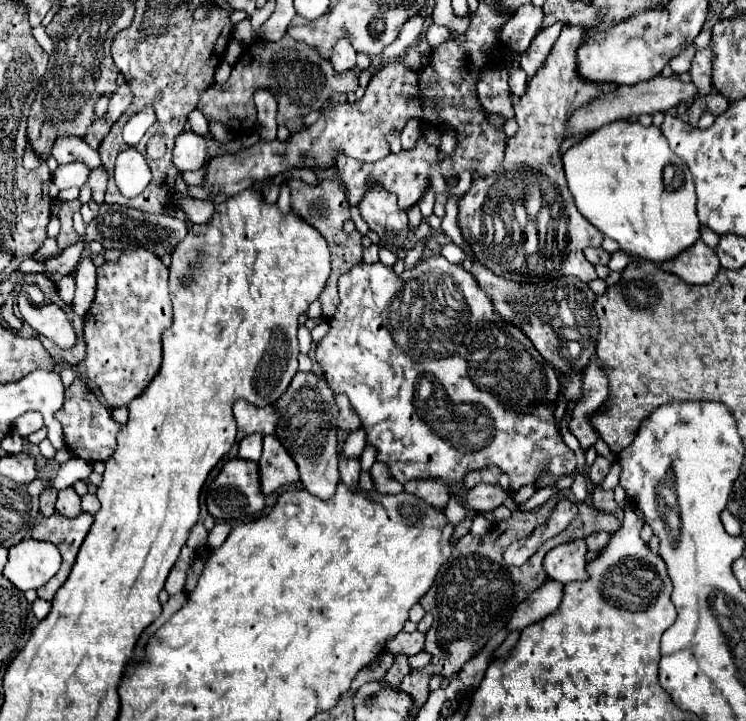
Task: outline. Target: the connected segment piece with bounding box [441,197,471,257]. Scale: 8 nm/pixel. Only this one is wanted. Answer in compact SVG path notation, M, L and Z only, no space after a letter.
M453 197L453 199L447 201L447 205L445 205L445 217L443 217L443 223L441 223L441 231L445 235L449 235L451 241L457 247L461 247L463 253L469 257L471 255L471 247L467 243L463 243L463 235L461 235L461 231L457 227L457 201L459 201L459 197Z

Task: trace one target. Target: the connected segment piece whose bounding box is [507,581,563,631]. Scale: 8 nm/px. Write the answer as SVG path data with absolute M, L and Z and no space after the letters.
M547 581L541 585L541 589L533 591L521 605L517 605L517 611L513 613L509 621L509 631L525 629L527 625L541 621L549 613L553 613L563 599L563 585L559 581Z

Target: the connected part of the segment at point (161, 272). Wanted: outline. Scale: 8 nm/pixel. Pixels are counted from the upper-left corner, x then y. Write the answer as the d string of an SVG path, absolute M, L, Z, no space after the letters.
M135 249L123 253L117 261L107 261L97 269L97 291L91 303L91 309L85 315L85 341L87 341L87 355L75 367L77 373L89 381L93 381L103 397L105 403L115 407L127 407L135 397L139 397L153 377L159 373L161 367L161 335L165 329L171 327L173 311L169 301L169 287L167 287L169 269L161 263L157 255L147 249Z

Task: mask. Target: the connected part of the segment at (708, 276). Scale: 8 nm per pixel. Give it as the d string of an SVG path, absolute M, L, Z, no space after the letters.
M701 239L691 245L689 249L681 251L677 257L673 257L671 261L661 263L661 269L679 275L683 281L693 283L693 285L705 285L709 281L713 281L713 277L717 275L717 271L721 269L715 249L707 247Z

